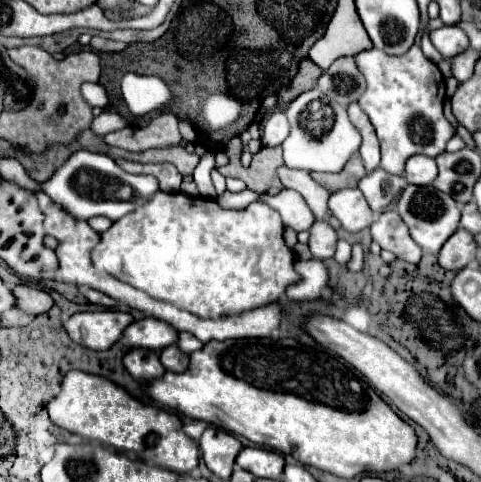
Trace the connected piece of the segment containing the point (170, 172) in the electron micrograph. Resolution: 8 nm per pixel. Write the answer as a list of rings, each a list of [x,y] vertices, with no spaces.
[[[115,159],[117,165],[132,174],[149,174],[157,177],[159,189],[161,191],[179,191],[181,185],[181,175],[173,165],[141,165],[141,163],[131,163],[125,159]]]

